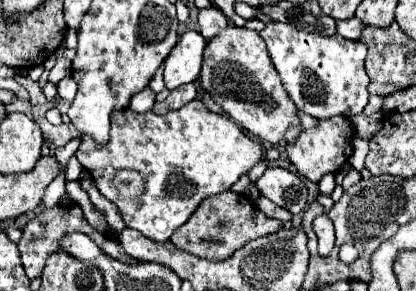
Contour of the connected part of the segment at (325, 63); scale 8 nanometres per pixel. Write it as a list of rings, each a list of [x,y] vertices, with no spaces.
[[[282,22],[266,24],[260,34],[268,46],[280,80],[298,110],[314,118],[332,118],[336,114],[350,118],[364,110],[370,96],[370,78],[364,70],[366,44],[348,40],[340,34],[322,36],[296,30],[292,24]]]

